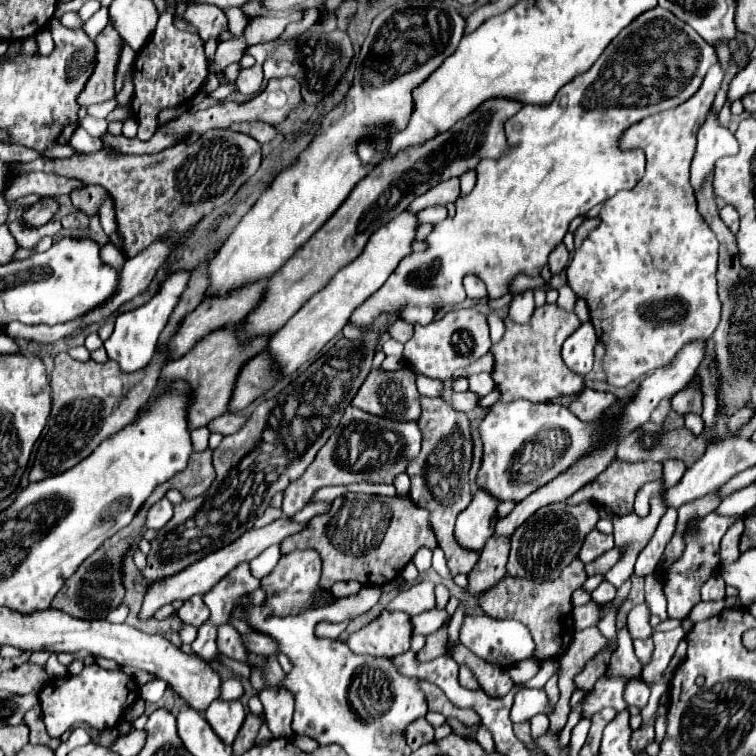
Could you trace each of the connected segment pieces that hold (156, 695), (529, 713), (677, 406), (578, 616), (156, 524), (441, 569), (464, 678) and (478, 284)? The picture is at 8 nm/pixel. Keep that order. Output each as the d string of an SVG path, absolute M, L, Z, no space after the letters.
M155 679L155 681L147 683L145 687L141 687L139 697L141 697L143 701L153 701L153 703L155 703L155 701L159 701L159 699L163 697L165 689L167 689L167 685L165 685L161 679Z
M521 689L515 695L515 703L511 707L511 721L523 723L531 721L531 717L545 713L549 715L553 711L553 705L549 705L549 699L543 689Z
M685 387L685 389L679 391L677 395L673 395L671 403L673 403L673 409L675 409L679 415L687 415L687 413L701 415L701 409L703 409L703 395L701 395L697 389Z
M590 601L584 608L574 607L572 617L573 628L576 632L595 627L600 620L599 608L595 608L595 602Z
M161 499L153 507L147 509L147 523L145 523L145 527L161 529L165 525L165 521L169 521L171 517L173 517L173 505L169 503L169 499Z
M439 546L433 550L432 567L440 576L444 578L452 578L449 569L447 568L443 550Z
M461 667L459 671L459 683L465 687L465 689L479 689L479 683L477 683L477 677L473 675L473 671L469 667Z
M465 275L465 291L467 291L467 297L473 297L473 299L481 299L481 297L487 297L487 289L485 289L485 283L475 277L475 275Z

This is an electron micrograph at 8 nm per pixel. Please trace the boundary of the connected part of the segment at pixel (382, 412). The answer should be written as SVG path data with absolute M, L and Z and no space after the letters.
M371 369L365 383L353 397L351 405L391 421L417 421L421 407L419 407L419 391L415 387L415 375L409 369L399 369L399 371Z

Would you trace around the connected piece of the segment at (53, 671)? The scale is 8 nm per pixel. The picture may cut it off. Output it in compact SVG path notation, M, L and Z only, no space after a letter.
M51 655L51 657L49 657L49 661L47 661L47 665L45 665L45 671L47 671L47 675L53 677L53 679L67 675L67 667L57 661L57 655Z

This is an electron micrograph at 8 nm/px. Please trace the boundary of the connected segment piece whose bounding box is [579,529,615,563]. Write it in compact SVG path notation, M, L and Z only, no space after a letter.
M593 529L587 537L585 537L585 543L579 551L579 559L583 563L591 563L593 559L597 559L599 555L603 555L605 551L609 551L613 547L613 537L611 535L603 535L599 533L597 529Z

